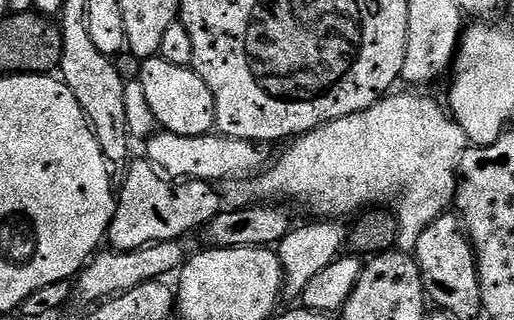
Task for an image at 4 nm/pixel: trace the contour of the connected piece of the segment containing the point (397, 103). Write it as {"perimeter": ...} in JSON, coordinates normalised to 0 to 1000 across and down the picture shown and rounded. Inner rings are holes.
{"perimeter":[[[759,291],[710,347],[654,372],[615,409],[572,431],[556,456],[564,459],[541,491],[539,513],[533,522],[529,513],[506,550],[510,603],[531,622],[580,622],[609,669],[603,675],[632,691],[663,691],[685,659],[695,666],[720,641],[749,641],[755,622],[772,622],[770,769],[790,791],[809,788],[823,716],[883,644],[897,494],[905,488],[914,444],[860,325],[858,338],[846,313],[819,297],[827,291],[772,294]]]}

